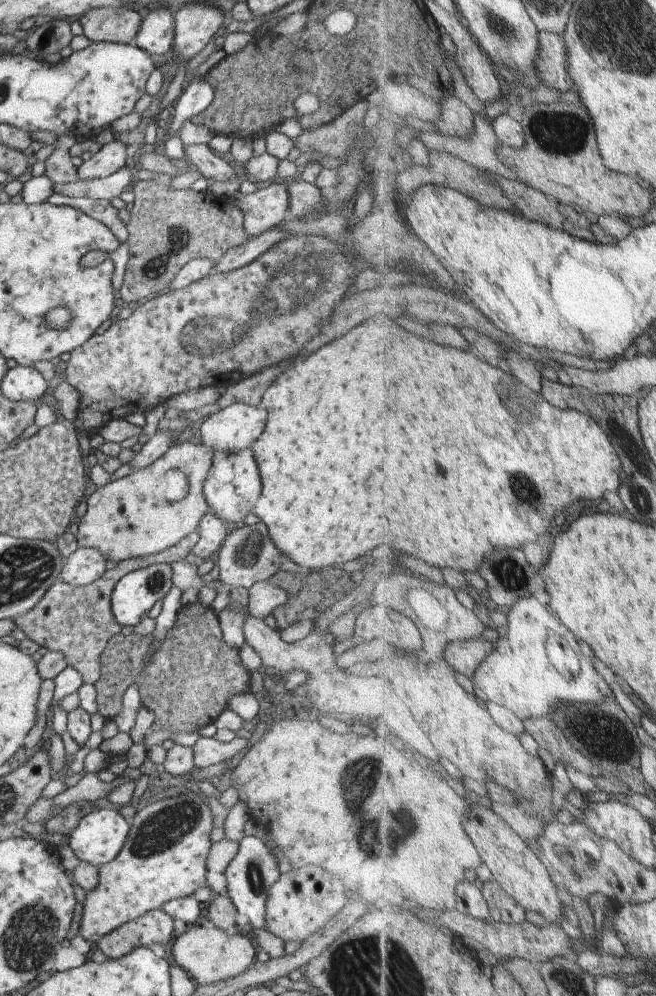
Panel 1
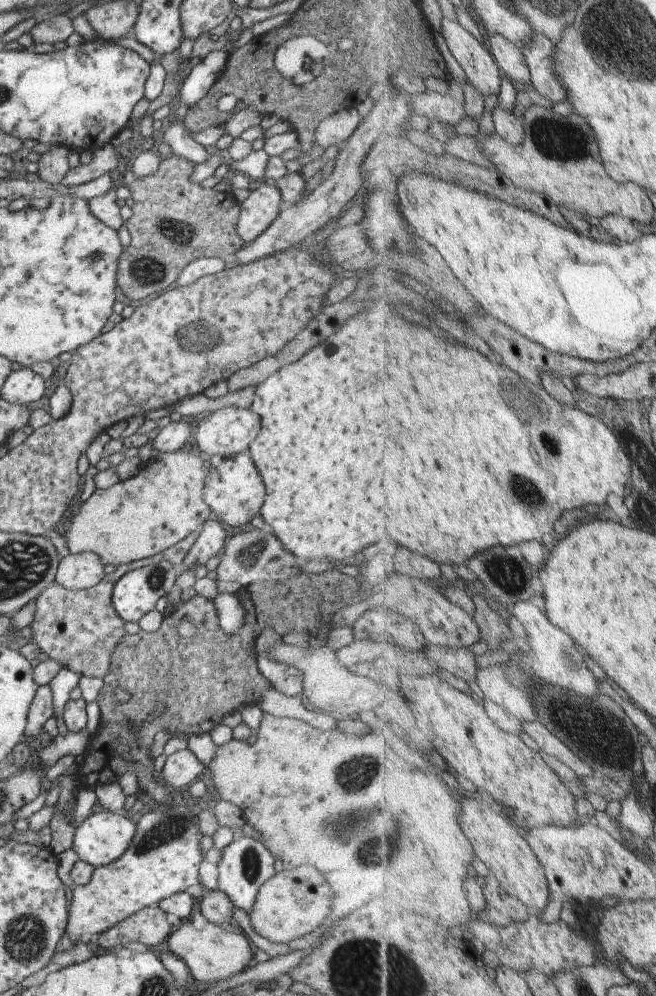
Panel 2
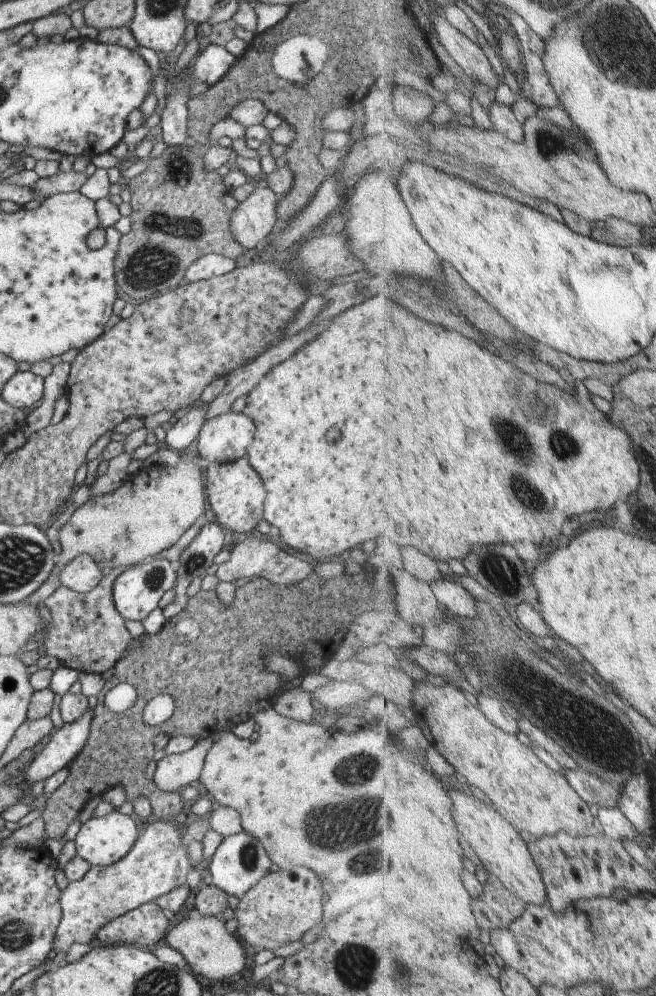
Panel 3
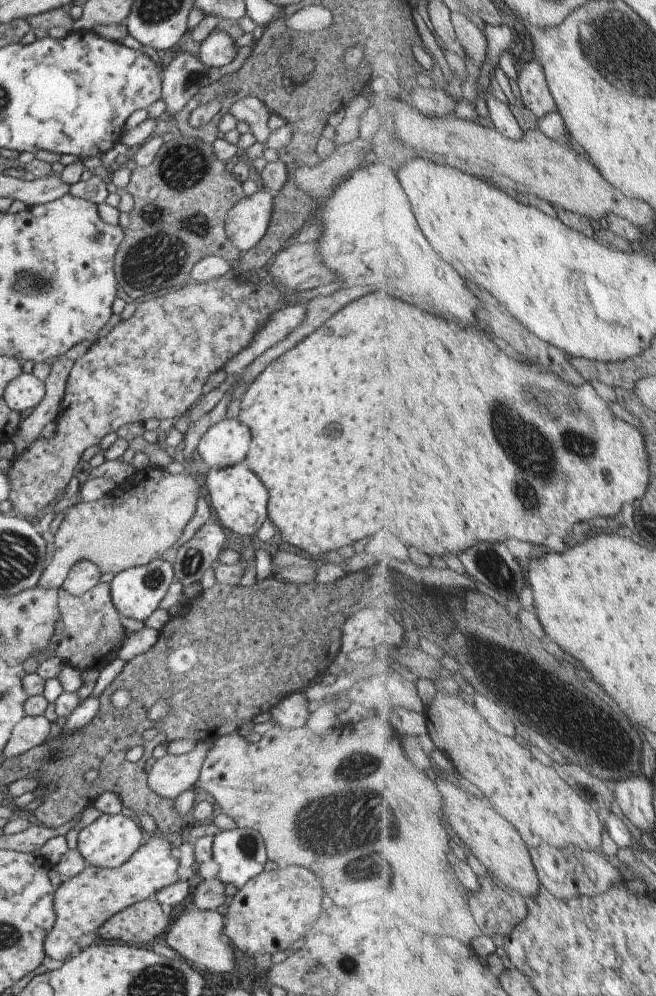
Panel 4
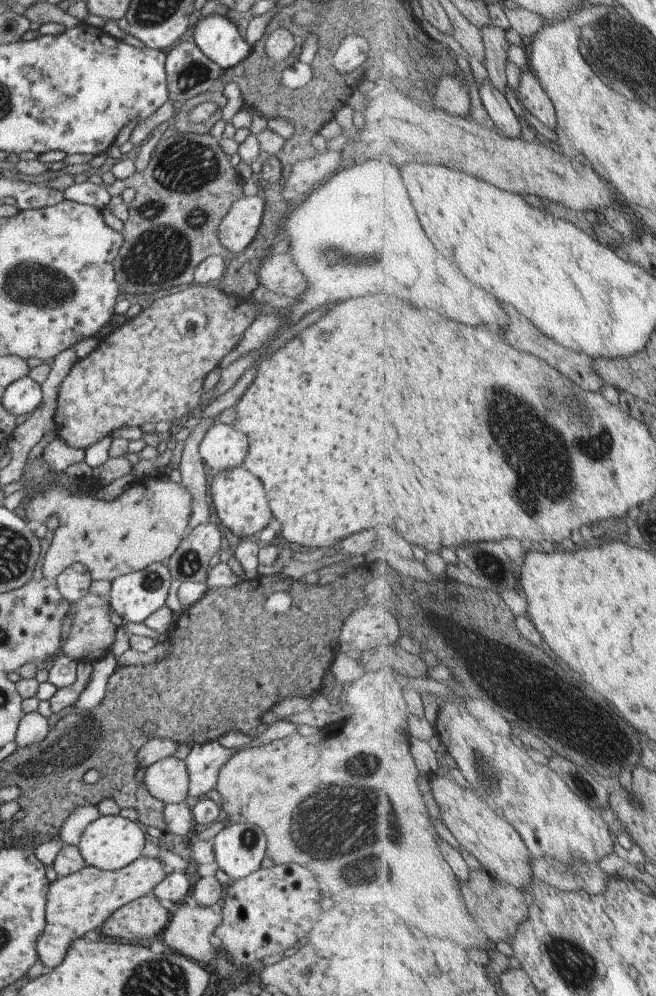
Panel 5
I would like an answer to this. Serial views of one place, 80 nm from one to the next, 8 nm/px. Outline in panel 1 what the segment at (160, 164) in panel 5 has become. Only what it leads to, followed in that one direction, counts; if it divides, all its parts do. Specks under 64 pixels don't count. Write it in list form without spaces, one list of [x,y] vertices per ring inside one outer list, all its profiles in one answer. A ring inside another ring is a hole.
[[[169,174],[138,180],[131,184],[134,194],[126,238],[129,249],[124,275],[119,289],[121,300],[143,302],[169,286],[179,269],[191,259],[216,259],[224,251],[246,239],[242,229],[243,215],[230,197],[214,197],[206,191],[195,192],[187,187],[171,189]]]

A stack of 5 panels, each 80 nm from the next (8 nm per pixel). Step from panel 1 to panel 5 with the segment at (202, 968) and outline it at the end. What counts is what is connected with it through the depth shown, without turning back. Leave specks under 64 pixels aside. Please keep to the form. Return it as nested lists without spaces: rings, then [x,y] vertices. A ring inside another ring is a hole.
[[[181,902],[181,906],[177,906],[177,911],[171,914],[171,918],[160,935],[160,941],[168,946],[168,950],[190,958],[197,964],[202,962],[211,969],[215,957],[215,946],[211,944],[211,937],[215,934],[215,928],[219,926],[219,922],[221,922],[220,914],[213,912],[210,907],[197,904],[191,906],[187,902]]]

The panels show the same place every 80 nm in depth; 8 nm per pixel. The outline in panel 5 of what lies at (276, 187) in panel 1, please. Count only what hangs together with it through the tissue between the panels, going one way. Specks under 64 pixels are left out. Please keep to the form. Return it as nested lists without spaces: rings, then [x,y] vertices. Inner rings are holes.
[[[259,193],[255,196],[243,196],[227,210],[219,224],[217,238],[219,244],[231,255],[243,252],[251,244],[251,240],[257,237],[263,206],[265,202]]]

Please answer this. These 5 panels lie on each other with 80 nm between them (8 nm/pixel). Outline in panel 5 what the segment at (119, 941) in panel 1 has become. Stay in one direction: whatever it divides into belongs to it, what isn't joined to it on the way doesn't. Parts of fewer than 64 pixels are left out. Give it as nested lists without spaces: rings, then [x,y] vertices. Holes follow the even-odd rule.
[[[148,894],[117,908],[98,932],[111,938],[123,938],[127,942],[159,938],[168,921],[165,908],[155,896]]]

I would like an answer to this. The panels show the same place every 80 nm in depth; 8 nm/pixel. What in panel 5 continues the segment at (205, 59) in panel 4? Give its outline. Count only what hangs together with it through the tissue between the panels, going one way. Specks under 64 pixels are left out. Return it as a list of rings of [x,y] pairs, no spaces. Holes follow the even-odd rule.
[[[209,14],[195,22],[193,43],[201,54],[222,65],[225,70],[241,62],[251,49],[239,36],[233,20],[221,14]]]

